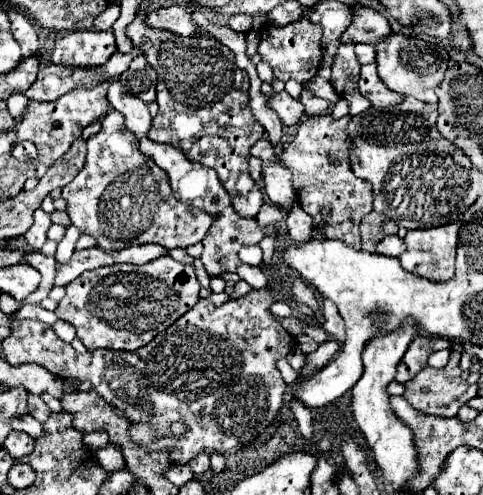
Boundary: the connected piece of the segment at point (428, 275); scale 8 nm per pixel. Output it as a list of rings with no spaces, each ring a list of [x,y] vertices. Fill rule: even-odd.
[[[460,221],[432,227],[432,229],[408,231],[404,237],[406,251],[398,257],[400,265],[404,267],[404,271],[420,275],[424,279],[432,279],[436,283],[450,279],[450,275],[454,273],[454,257],[456,257],[456,249],[458,249],[458,231],[460,231]]]

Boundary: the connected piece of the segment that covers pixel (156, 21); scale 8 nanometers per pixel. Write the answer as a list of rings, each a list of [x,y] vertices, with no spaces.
[[[172,5],[172,7],[162,7],[158,11],[152,11],[146,19],[148,25],[168,29],[172,33],[184,35],[184,37],[196,37],[200,33],[200,27],[194,23],[192,13],[186,7]]]

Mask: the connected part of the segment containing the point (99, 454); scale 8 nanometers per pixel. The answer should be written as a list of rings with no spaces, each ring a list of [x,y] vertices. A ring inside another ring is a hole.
[[[106,445],[106,447],[98,449],[98,451],[96,451],[96,461],[98,461],[98,465],[100,465],[104,471],[108,471],[108,473],[120,471],[120,467],[126,465],[126,463],[124,463],[124,457],[120,455],[120,449],[118,449],[118,447],[112,447],[112,445]]]

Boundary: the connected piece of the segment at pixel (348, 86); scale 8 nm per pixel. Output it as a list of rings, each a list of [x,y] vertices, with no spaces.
[[[344,43],[334,57],[330,83],[336,93],[350,103],[350,115],[358,115],[370,107],[368,99],[358,91],[358,75],[360,63],[354,53],[354,43]]]

